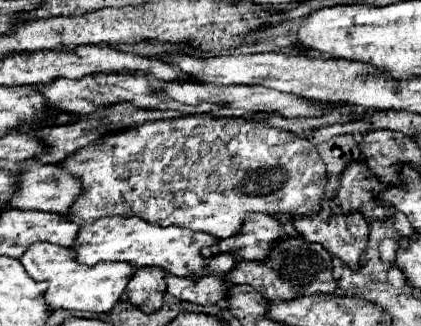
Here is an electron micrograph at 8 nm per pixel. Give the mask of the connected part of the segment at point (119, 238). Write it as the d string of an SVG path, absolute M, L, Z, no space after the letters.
M101 217L81 225L71 251L75 253L75 261L85 265L95 265L99 261L125 261L135 267L155 265L177 277L187 277L203 273L205 259L201 257L201 247L213 245L215 241L217 237L211 237L207 233L147 225L139 217Z

